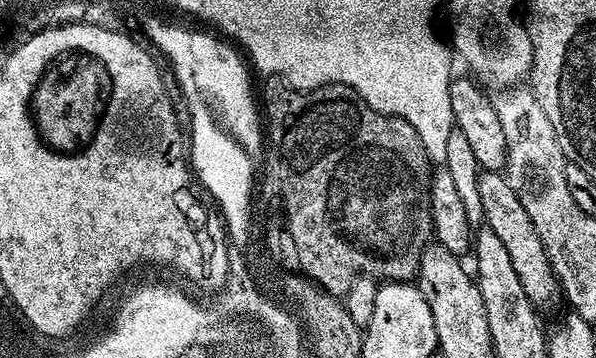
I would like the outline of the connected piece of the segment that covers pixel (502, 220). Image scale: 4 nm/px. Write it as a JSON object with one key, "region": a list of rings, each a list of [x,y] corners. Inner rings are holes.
{"region":[[[480,172],[477,192],[481,195],[486,228],[498,235],[505,246],[505,251],[509,251],[509,260],[513,262],[513,271],[517,271],[517,279],[521,279],[521,287],[525,287],[525,295],[529,295],[529,299],[536,307],[543,307],[543,304],[557,293],[557,280],[555,271],[545,255],[545,247],[533,227],[533,221],[526,214],[525,207],[521,207],[521,199],[517,199],[517,194],[513,187],[509,187],[502,172]]]}

